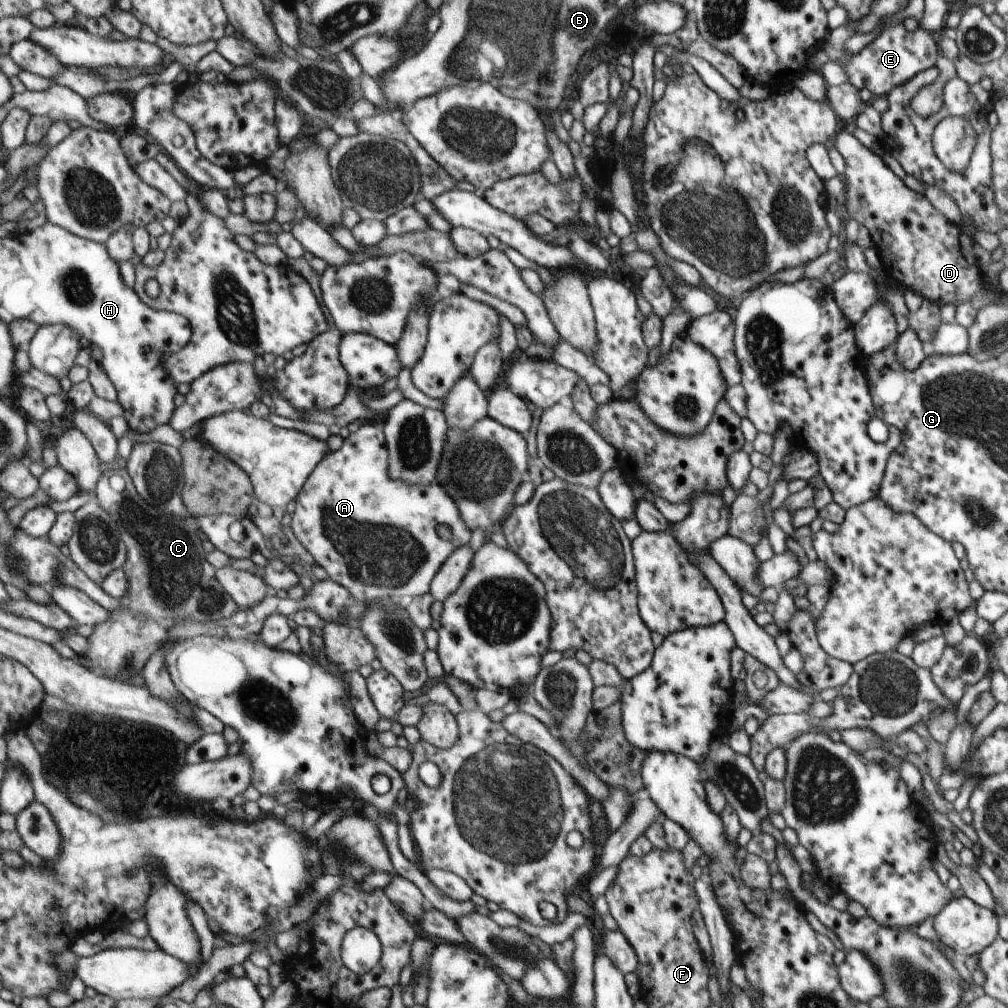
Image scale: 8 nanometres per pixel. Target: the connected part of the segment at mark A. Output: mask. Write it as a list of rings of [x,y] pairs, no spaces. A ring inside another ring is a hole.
[[[376,422],[364,424],[350,433],[342,448],[330,454],[315,471],[296,500],[292,529],[302,545],[313,555],[330,578],[348,588],[357,601],[399,600],[403,596],[427,594],[431,583],[462,544],[469,544],[470,530],[459,514],[454,499],[437,482],[427,486],[391,480],[385,437]],[[438,526],[448,526],[452,540],[438,536]]]

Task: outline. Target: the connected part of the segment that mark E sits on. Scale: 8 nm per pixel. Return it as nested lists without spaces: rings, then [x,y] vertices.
[[[903,22],[897,26],[887,27],[863,50],[853,51],[843,69],[848,75],[848,82],[856,89],[868,89],[874,98],[887,96],[896,86],[905,84],[924,70],[935,67],[938,54],[944,54],[944,46],[940,46],[941,34],[928,30],[928,26],[919,26],[914,32],[908,32]]]

